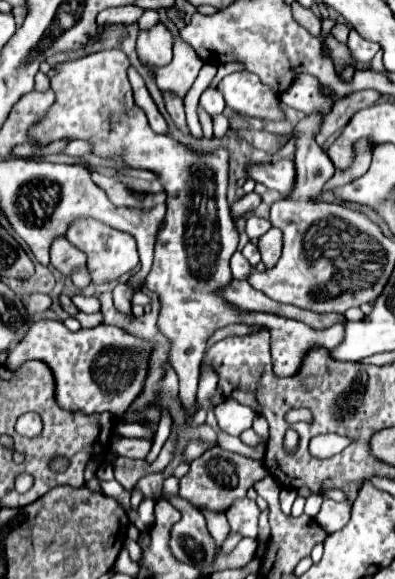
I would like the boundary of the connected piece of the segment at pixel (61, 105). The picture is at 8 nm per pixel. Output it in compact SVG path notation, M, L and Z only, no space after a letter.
M103 50L103 52L95 52L95 54L83 56L83 58L77 58L77 60L55 64L53 66L55 74L51 76L51 90L55 92L55 102L49 108L49 112L45 112L45 116L39 120L39 124L33 124L33 128L29 128L27 136L41 146L47 146L57 140L69 140L69 142L85 140L91 144L91 154L105 158L105 160L111 158L115 162L123 162L127 168L149 170L159 178L159 182L167 194L167 216L165 216L163 228L155 242L155 258L153 258L151 272L143 280L143 286L149 288L151 292L157 292L161 298L159 328L171 340L171 366L175 368L175 372L179 376L179 394L181 394L185 406L195 404L199 366L201 366L203 348L205 348L207 338L215 330L235 324L235 322L265 324L265 328L271 334L273 374L279 378L295 374L301 368L305 356L313 348L331 350L337 342L341 342L343 326L335 324L331 328L317 330L299 320L285 318L281 314L239 312L237 308L229 306L227 300L223 300L221 296L215 294L217 288L229 284L229 280L231 280L229 260L231 260L233 252L237 250L237 242L239 242L239 232L229 214L229 202L225 196L227 186L229 186L229 152L225 148L217 148L213 152L195 152L195 150L175 142L169 136L157 136L149 128L145 112L133 100L133 90L127 80L129 66L131 66L131 62L121 50Z

